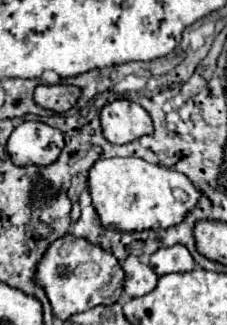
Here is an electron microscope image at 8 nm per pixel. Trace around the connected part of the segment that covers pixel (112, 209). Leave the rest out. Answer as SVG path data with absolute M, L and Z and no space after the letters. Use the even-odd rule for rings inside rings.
M134 156L100 158L90 170L88 188L92 196L92 206L96 208L102 226L120 232L142 232L150 228L158 230L176 226L184 220L184 214L188 214L192 206L196 206L200 198L200 192L184 174ZM176 190L180 190L184 198L178 198Z

